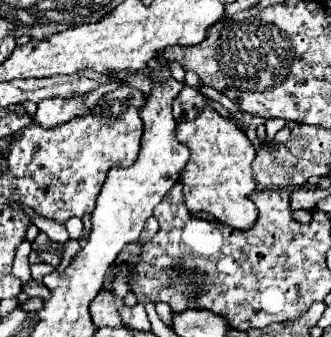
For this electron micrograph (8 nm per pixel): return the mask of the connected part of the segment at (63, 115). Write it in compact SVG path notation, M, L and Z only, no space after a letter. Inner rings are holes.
M111 80L111 84L103 84L103 88L97 88L97 92L91 92L91 96L73 96L71 100L59 100L59 98L51 98L51 100L41 100L39 102L39 110L35 114L35 122L41 124L43 128L55 128L63 122L69 122L75 116L83 116L85 112L89 112L95 102L111 92L119 88L119 84L115 84L115 80Z

